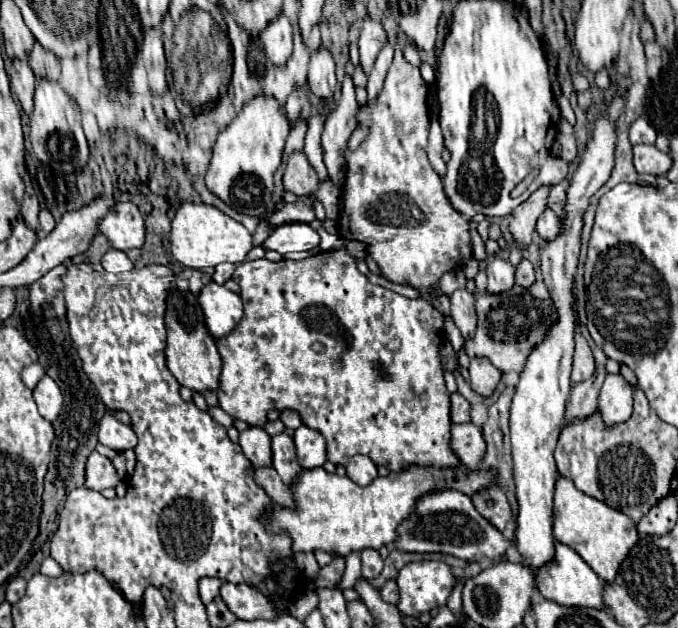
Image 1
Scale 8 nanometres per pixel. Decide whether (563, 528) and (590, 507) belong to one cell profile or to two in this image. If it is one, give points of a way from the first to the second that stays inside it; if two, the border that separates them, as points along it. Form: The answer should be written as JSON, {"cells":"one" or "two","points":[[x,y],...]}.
{"cells":"one","points":[[578,519]]}

